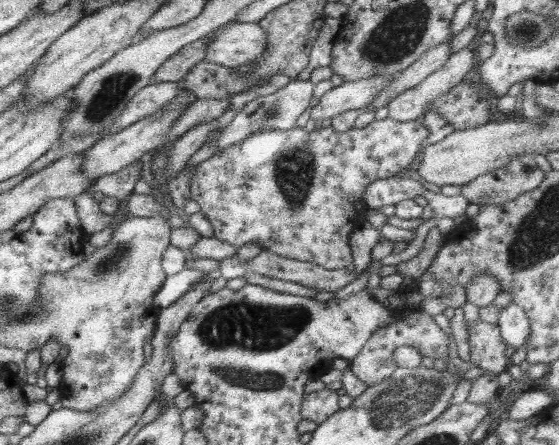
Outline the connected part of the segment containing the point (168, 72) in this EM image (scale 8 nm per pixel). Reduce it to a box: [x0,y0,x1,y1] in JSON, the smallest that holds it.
[152,39,205,83]

